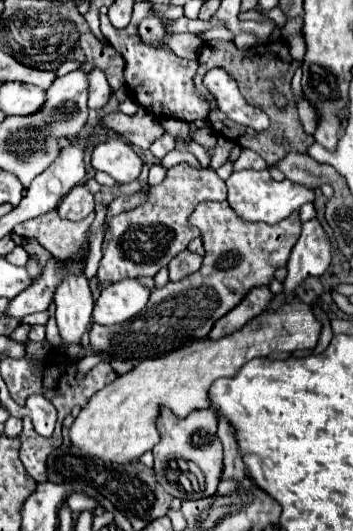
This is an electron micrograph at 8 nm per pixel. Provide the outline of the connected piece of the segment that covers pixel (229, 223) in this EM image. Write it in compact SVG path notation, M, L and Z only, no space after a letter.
M228 201L200 203L190 215L190 223L202 231L206 249L202 267L178 283L166 283L164 287L154 289L146 307L132 319L108 327L92 325L92 351L104 353L106 357L142 361L206 339L214 323L232 311L252 287L270 285L274 271L288 263L290 251L296 245L302 229L298 211L276 225L250 223L240 219Z

